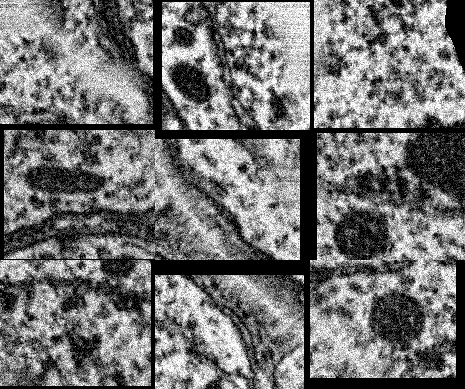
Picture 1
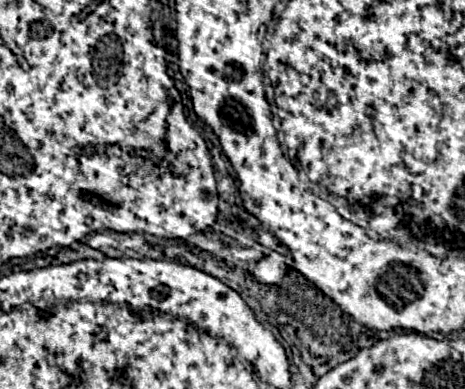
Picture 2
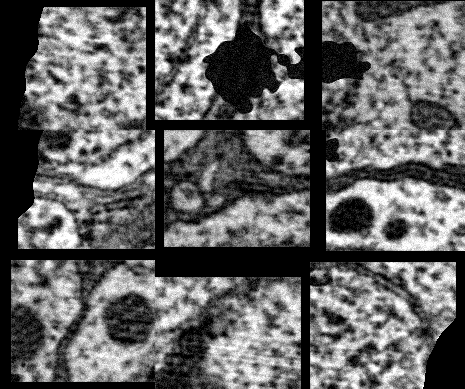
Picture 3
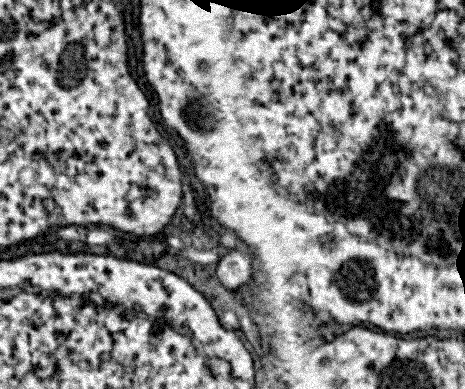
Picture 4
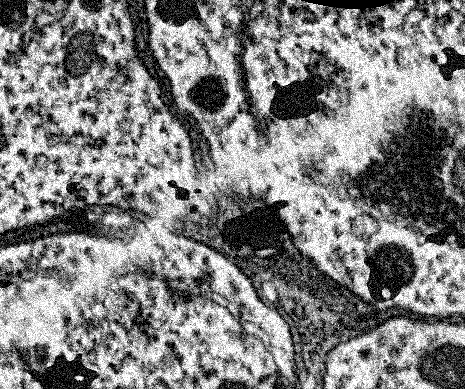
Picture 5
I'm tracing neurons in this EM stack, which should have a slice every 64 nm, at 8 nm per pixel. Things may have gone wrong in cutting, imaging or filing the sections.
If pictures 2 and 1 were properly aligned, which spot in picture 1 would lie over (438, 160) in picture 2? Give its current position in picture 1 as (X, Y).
(387, 107)

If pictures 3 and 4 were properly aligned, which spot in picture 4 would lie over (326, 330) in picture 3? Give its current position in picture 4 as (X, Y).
(297, 69)

